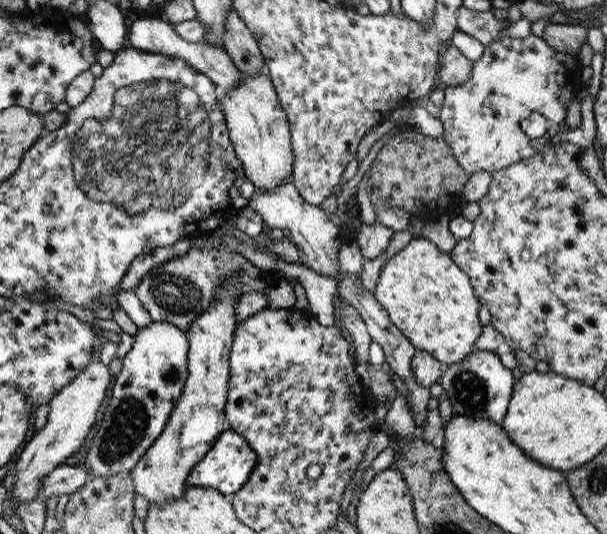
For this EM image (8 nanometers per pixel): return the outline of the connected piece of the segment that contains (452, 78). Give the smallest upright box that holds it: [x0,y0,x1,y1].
[437,44,474,86]

